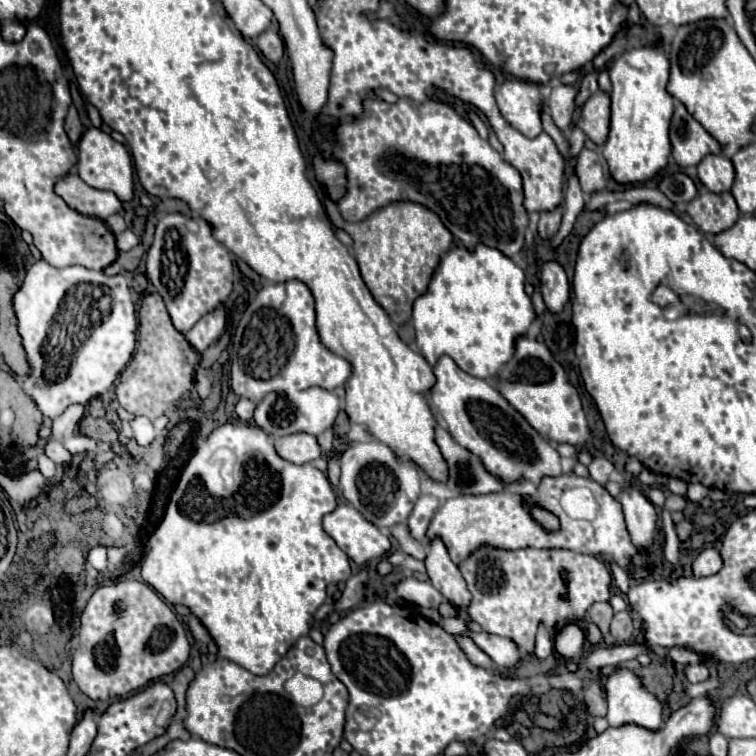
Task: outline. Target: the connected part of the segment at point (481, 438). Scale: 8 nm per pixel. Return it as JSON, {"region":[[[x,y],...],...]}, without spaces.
{"region":[[[449,356],[439,358],[433,374],[437,382],[431,388],[431,406],[455,442],[475,454],[489,474],[507,486],[521,478],[539,484],[545,476],[563,474],[559,452],[489,382],[469,376]]]}

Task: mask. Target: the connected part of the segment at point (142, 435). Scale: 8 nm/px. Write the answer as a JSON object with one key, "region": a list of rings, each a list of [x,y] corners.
{"region":[[[137,416],[135,420],[131,420],[131,428],[133,428],[135,438],[137,438],[137,442],[139,442],[141,446],[147,446],[147,444],[153,442],[153,438],[155,438],[155,428],[153,428],[153,424],[151,424],[149,418]]]}

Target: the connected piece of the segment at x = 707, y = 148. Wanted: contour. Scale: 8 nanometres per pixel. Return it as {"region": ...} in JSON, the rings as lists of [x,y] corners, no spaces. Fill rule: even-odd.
{"region":[[[675,100],[675,114],[671,120],[671,146],[675,162],[685,166],[697,166],[707,154],[721,154],[721,144],[709,136],[709,132]]]}

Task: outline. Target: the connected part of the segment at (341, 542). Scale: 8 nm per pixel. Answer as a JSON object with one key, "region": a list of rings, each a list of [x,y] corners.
{"region":[[[339,504],[329,512],[323,518],[323,530],[359,566],[387,556],[391,548],[389,538],[349,504]]]}

